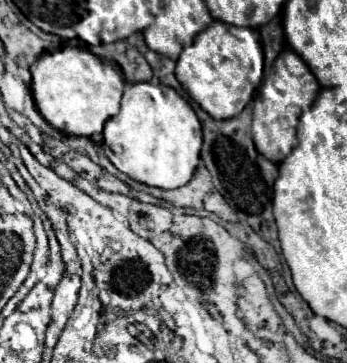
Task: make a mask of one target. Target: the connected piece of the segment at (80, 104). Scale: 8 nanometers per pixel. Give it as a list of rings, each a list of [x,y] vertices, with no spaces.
[[[66,45],[54,53],[42,53],[30,71],[32,95],[40,115],[66,135],[90,137],[102,133],[104,123],[120,109],[120,97],[126,83],[123,75],[102,63],[87,48]]]

